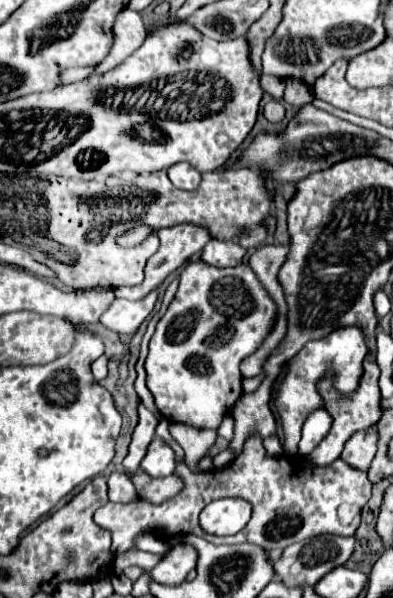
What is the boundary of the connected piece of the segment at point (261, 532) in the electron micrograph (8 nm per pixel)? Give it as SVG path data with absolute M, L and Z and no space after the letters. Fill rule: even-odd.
M252 437L244 445L244 453L236 459L236 463L224 469L212 469L206 473L196 473L188 469L184 463L178 465L176 475L184 479L184 489L170 501L162 505L152 505L148 501L134 501L128 505L122 503L106 503L94 513L94 521L112 533L114 555L134 549L134 537L138 533L158 533L164 539L198 533L212 543L256 543L262 545L266 551L270 549L284 549L292 543L304 541L308 537L320 533L334 533L334 535L354 535L360 525L362 507L370 499L372 483L368 481L364 471L350 467L346 461L336 459L330 465L314 465L312 461L300 457L296 461L288 455L270 457L260 441L260 437ZM222 497L242 497L252 503L250 522L238 531L236 535L216 537L206 533L200 523L200 511ZM342 509L352 509L352 519L342 519Z

